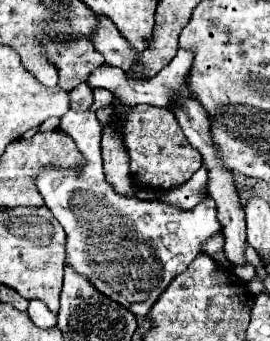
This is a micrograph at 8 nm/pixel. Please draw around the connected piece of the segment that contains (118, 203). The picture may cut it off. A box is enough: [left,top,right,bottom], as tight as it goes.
[36,111,222,315]

